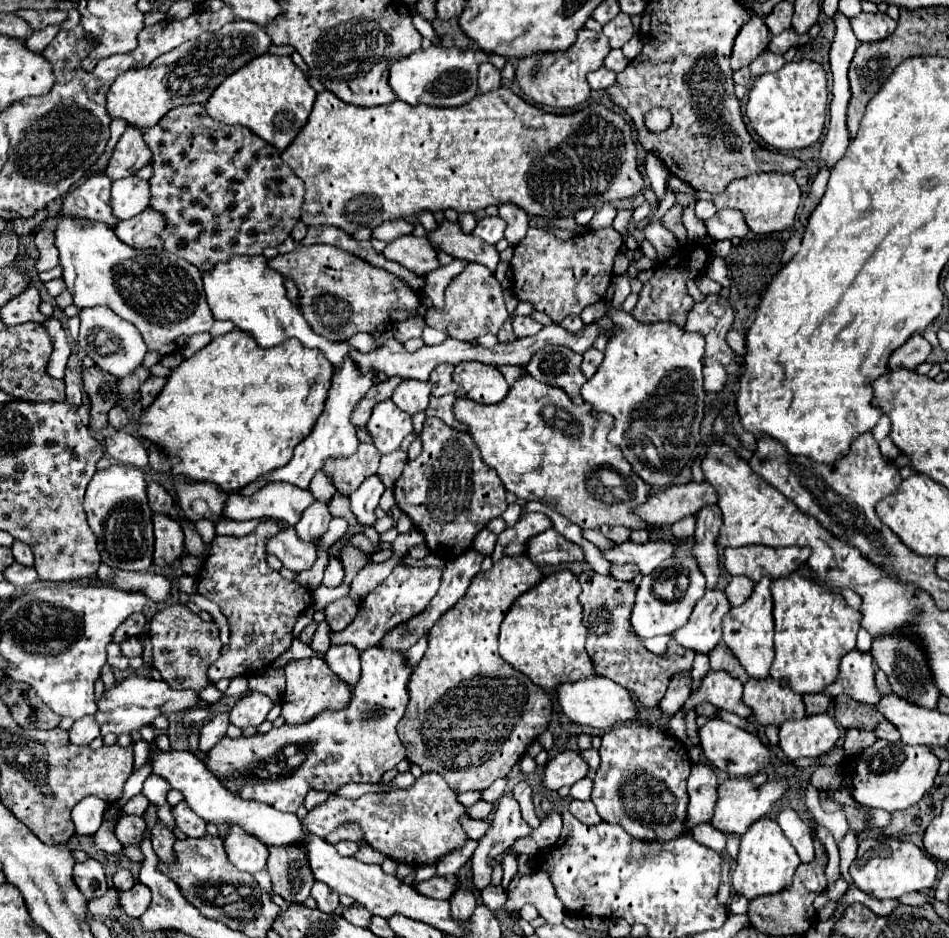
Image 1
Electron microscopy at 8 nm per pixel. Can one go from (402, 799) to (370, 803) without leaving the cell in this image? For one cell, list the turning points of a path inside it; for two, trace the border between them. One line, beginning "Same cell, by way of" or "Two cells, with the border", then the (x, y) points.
Same cell, by way of (385, 809)

